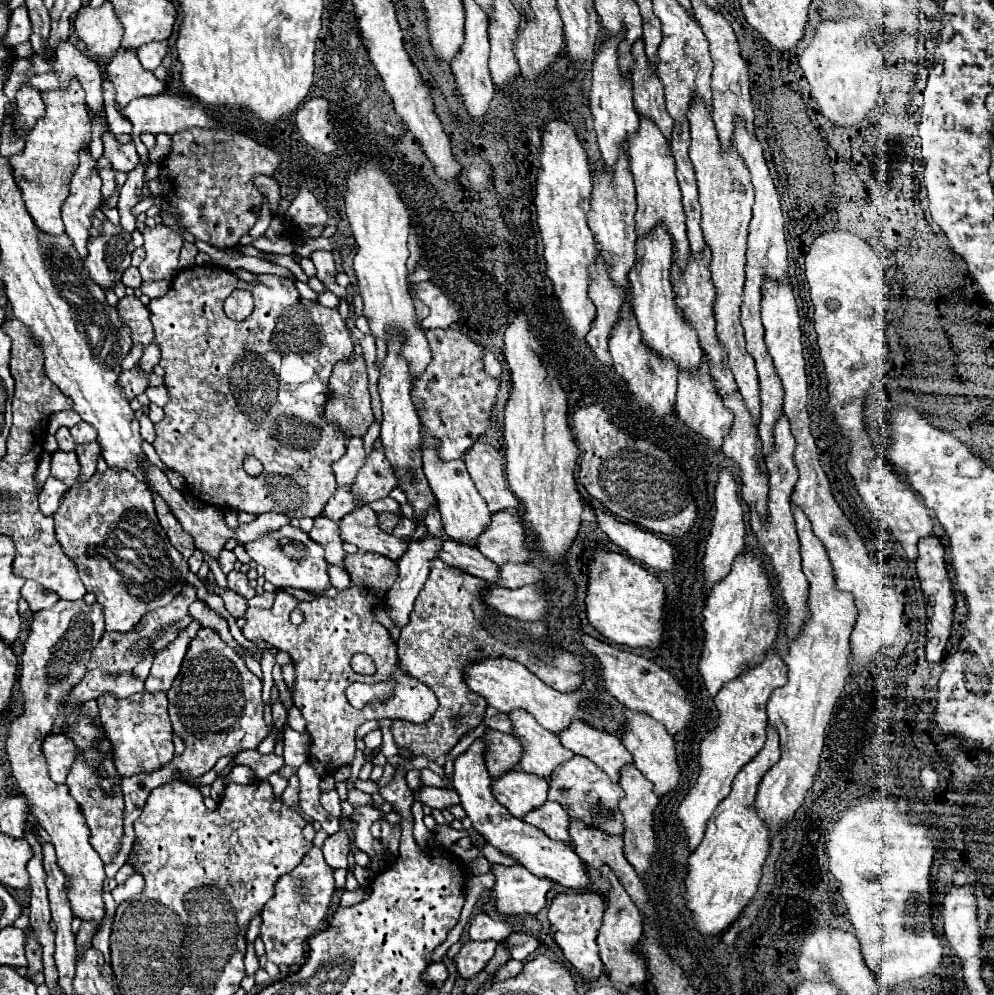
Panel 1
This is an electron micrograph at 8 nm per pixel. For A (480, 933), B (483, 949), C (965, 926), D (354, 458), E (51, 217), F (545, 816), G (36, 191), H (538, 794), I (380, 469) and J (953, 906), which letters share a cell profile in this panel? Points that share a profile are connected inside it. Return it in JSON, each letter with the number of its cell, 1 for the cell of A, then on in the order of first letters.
{"A":1,"B":2,"C":3,"D":4,"E":5,"F":6,"G":5,"H":7,"I":8,"J":3}

